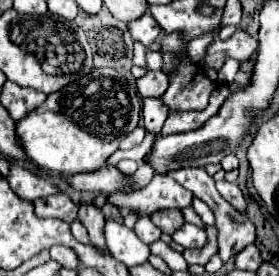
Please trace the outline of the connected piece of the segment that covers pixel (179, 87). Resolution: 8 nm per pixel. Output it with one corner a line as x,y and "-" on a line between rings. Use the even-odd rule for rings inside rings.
183,54
181,68
171,76
169,88
161,98
169,110
203,110
213,88
215,84
205,76
205,72
191,64
189,56

